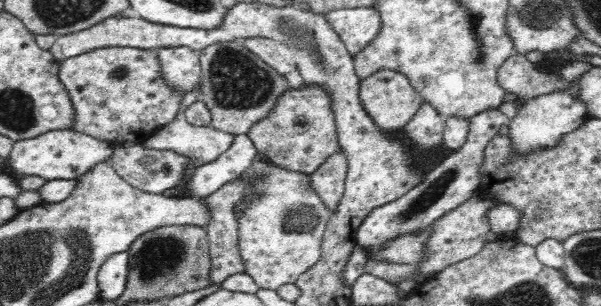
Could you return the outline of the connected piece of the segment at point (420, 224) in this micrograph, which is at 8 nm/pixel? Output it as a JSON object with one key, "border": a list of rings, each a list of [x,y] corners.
{"border":[[[499,105],[487,108],[472,117],[469,120],[467,140],[457,152],[445,156],[417,186],[411,188],[404,196],[384,206],[373,208],[363,218],[363,222],[359,224],[356,232],[357,244],[367,251],[377,250],[383,246],[383,242],[387,242],[387,238],[393,238],[393,236],[405,234],[405,232],[419,232],[419,230],[427,228],[429,224],[434,224],[438,217],[442,217],[450,210],[478,196],[485,149],[492,138],[503,132],[503,128],[508,124],[509,118],[499,109]]]}

